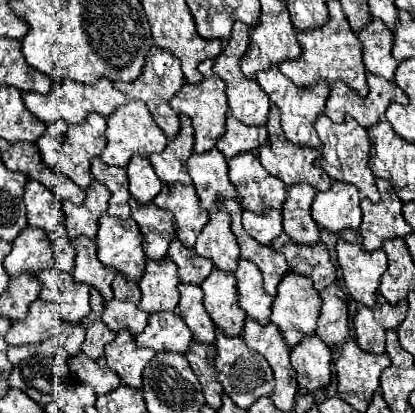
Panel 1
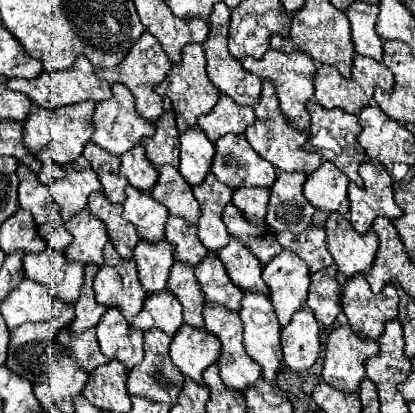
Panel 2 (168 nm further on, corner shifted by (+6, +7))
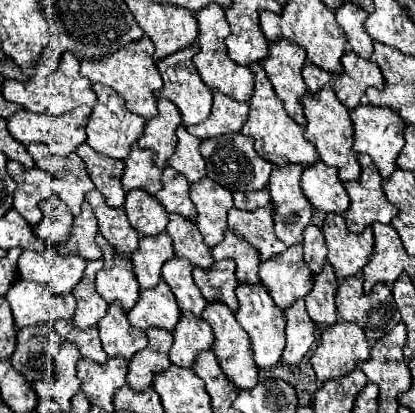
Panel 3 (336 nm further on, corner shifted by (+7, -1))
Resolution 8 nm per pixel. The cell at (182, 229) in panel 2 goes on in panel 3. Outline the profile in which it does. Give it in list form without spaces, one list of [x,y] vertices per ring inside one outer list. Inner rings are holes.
[[[169,214],[169,224],[165,232],[173,238],[177,258],[185,258],[199,268],[209,268],[213,264],[211,250],[205,248],[203,236],[201,232],[197,232],[197,226],[191,220],[179,214]]]

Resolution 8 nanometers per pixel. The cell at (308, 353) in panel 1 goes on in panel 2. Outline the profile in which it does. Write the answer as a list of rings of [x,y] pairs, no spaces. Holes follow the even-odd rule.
[[[308,306],[294,312],[292,320],[282,328],[282,352],[286,366],[292,370],[308,370],[316,362],[320,354],[318,322]]]

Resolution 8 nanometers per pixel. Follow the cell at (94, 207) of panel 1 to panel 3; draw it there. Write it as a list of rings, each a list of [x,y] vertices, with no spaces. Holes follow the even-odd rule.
[[[71,154],[67,158],[51,156],[51,174],[53,174],[53,192],[69,206],[73,216],[81,212],[81,204],[85,200],[85,194],[95,188],[91,178],[87,176],[85,164],[79,160],[77,154]]]

